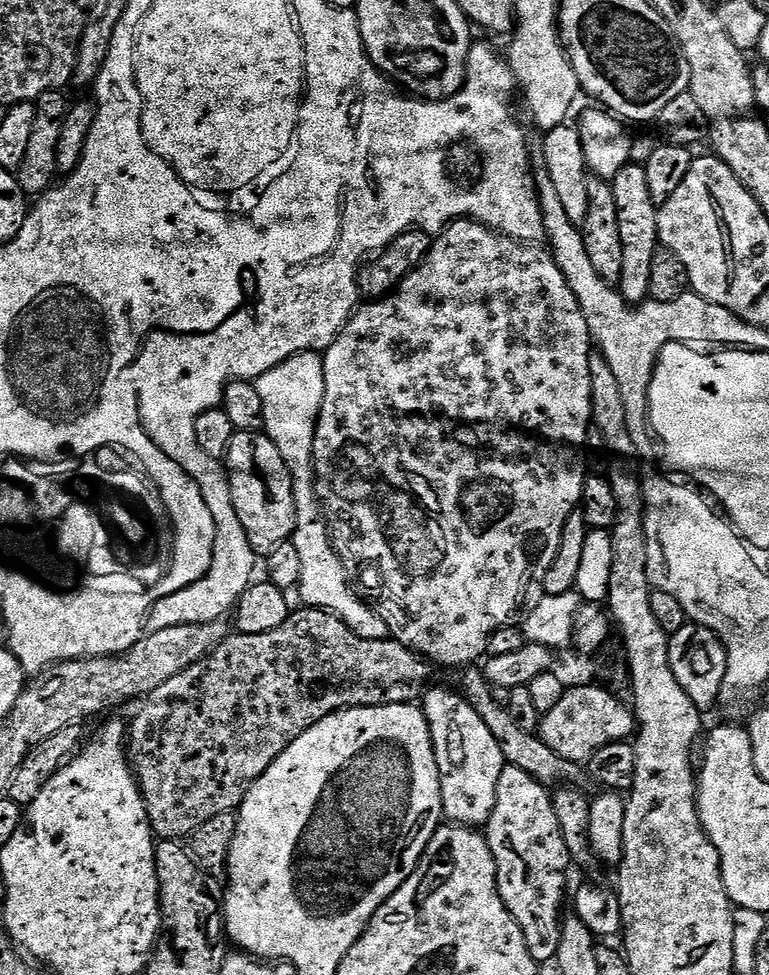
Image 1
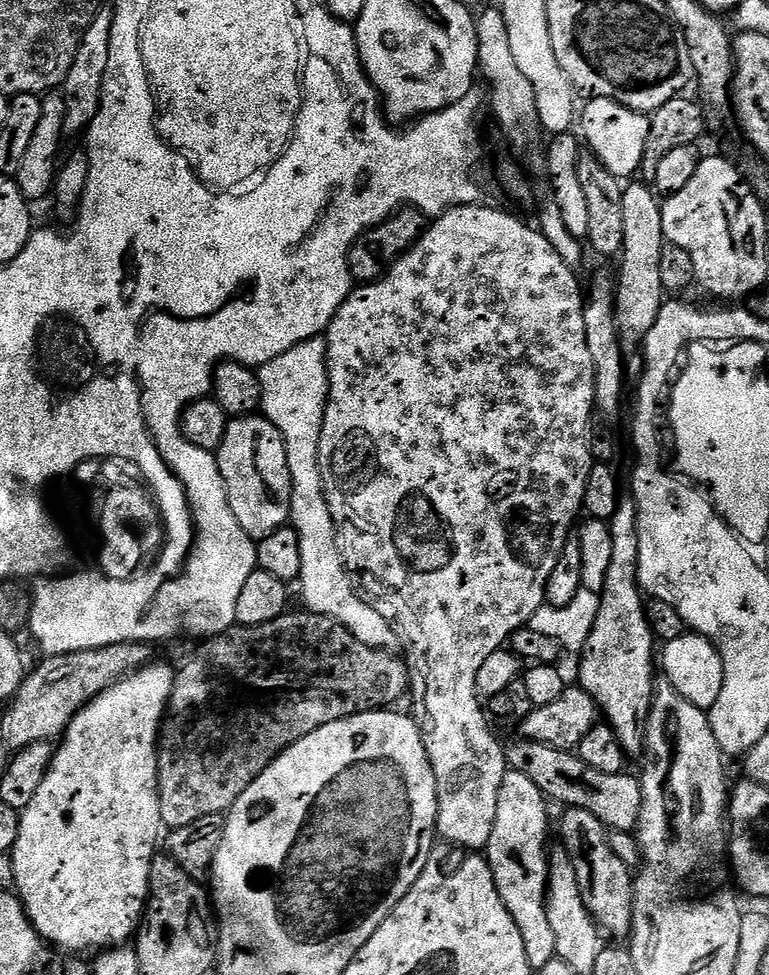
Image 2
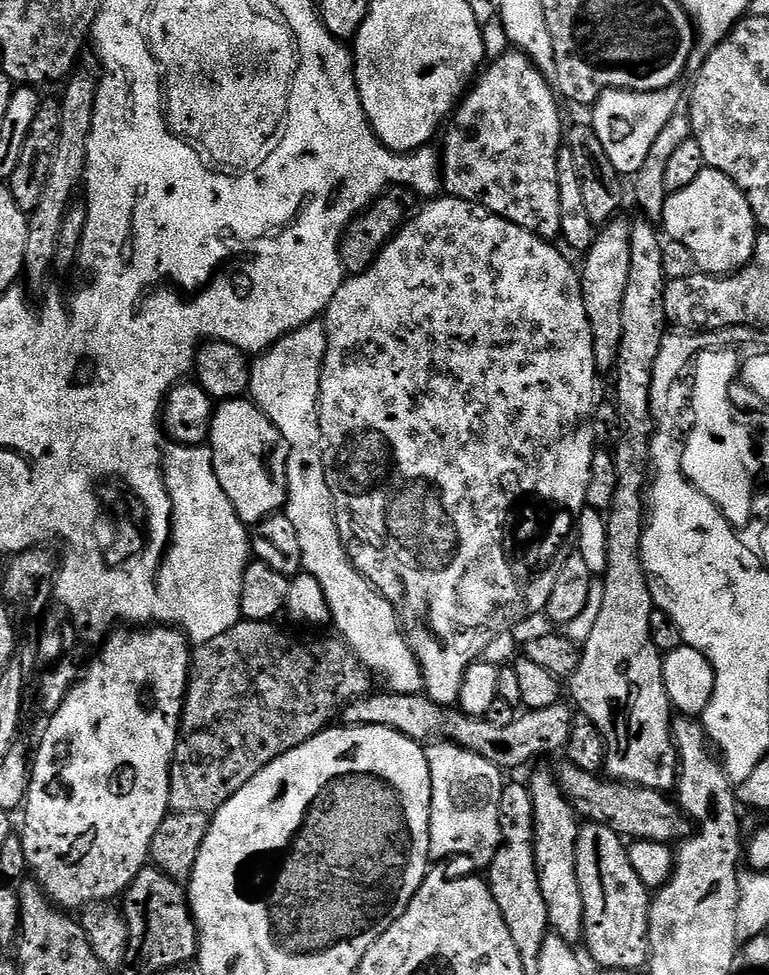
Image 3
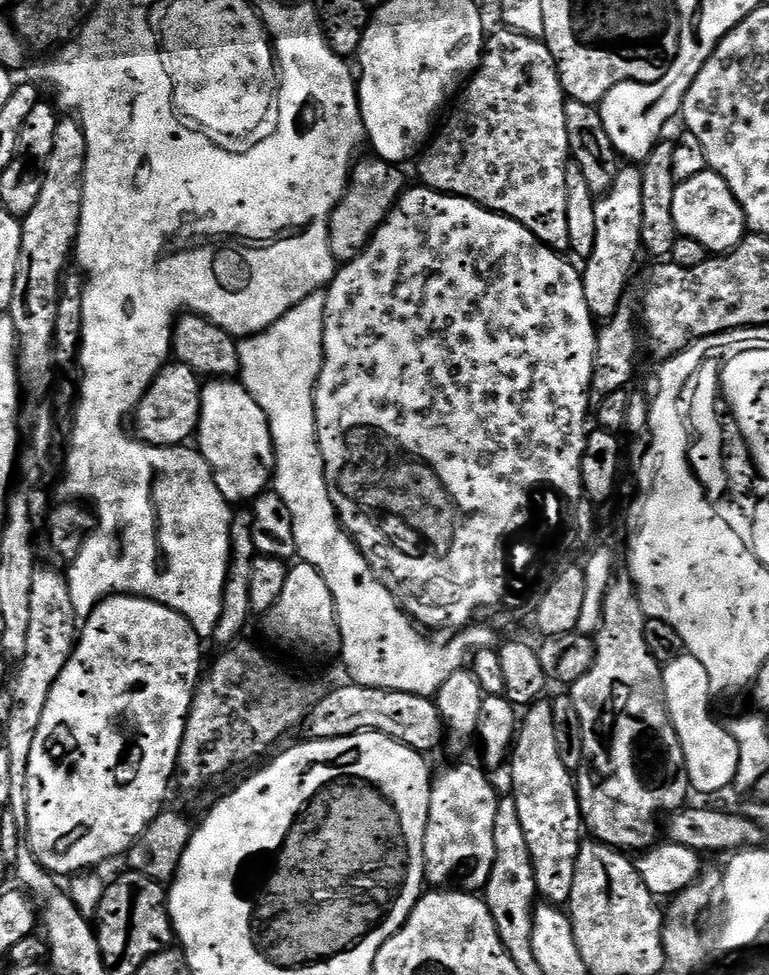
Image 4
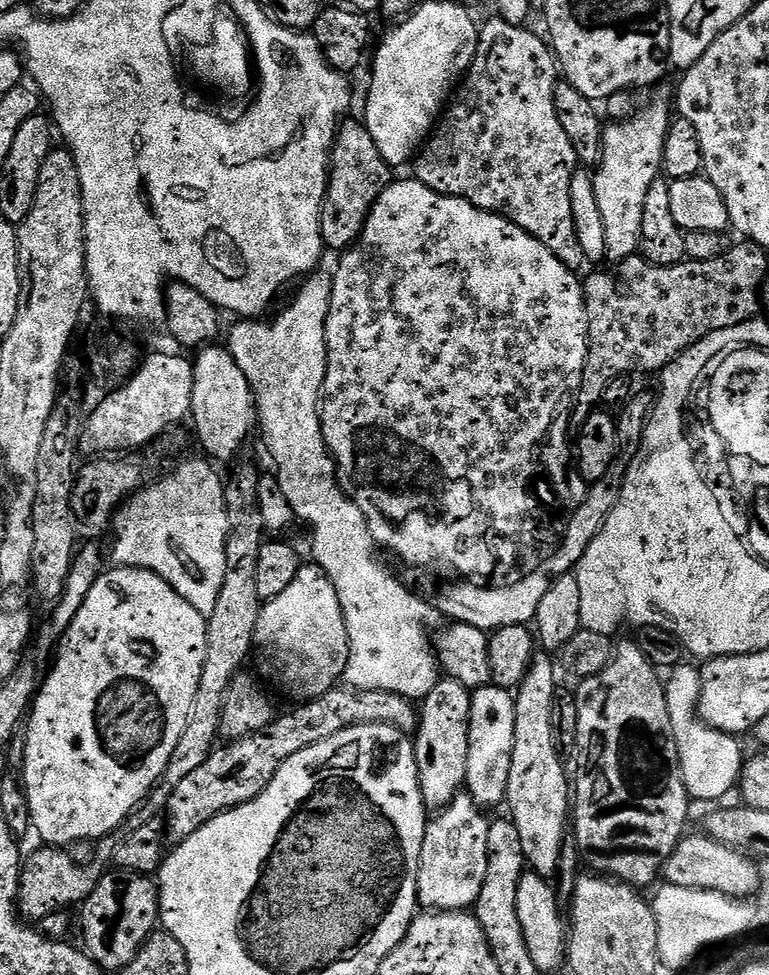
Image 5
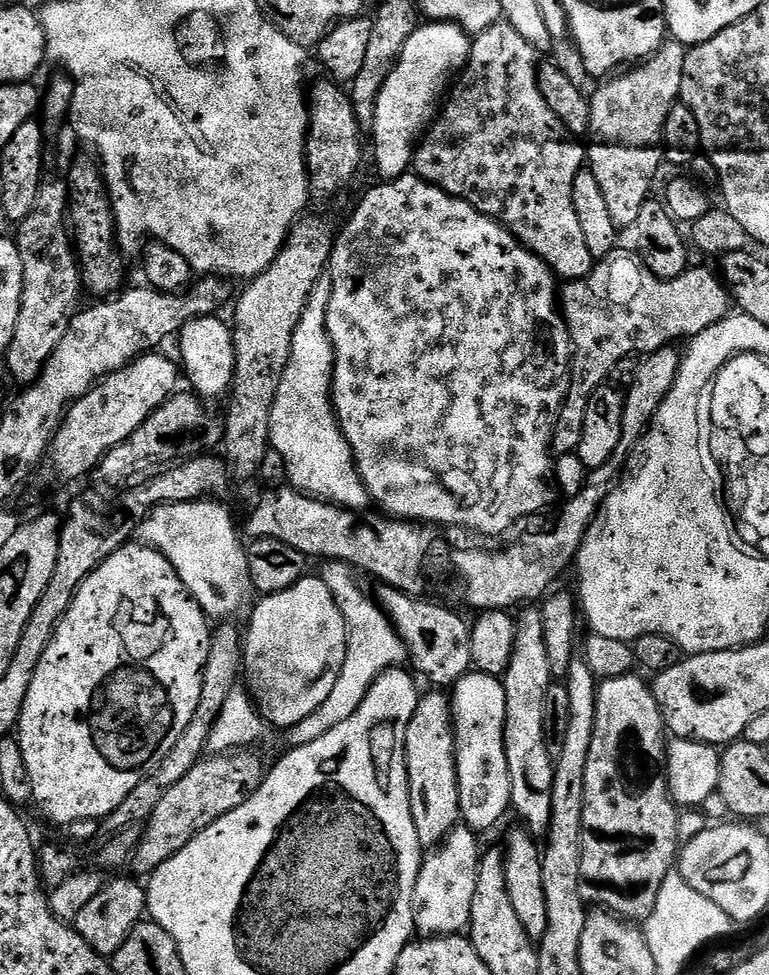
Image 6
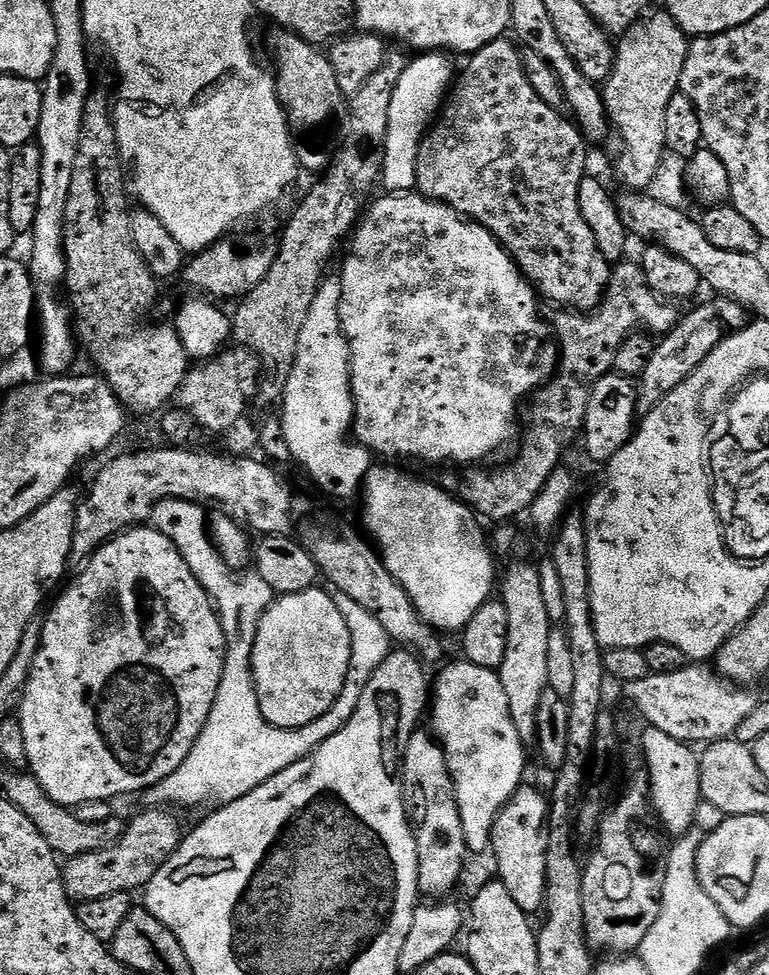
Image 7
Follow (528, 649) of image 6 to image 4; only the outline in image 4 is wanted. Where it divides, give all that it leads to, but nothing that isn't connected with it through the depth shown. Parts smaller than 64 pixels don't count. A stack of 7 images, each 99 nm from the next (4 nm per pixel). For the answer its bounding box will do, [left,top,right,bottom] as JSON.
[510,698,582,906]

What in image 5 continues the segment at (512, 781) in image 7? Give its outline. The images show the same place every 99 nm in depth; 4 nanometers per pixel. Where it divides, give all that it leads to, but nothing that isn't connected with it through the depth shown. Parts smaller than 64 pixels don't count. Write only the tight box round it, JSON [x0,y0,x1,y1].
[464,686,516,810]

